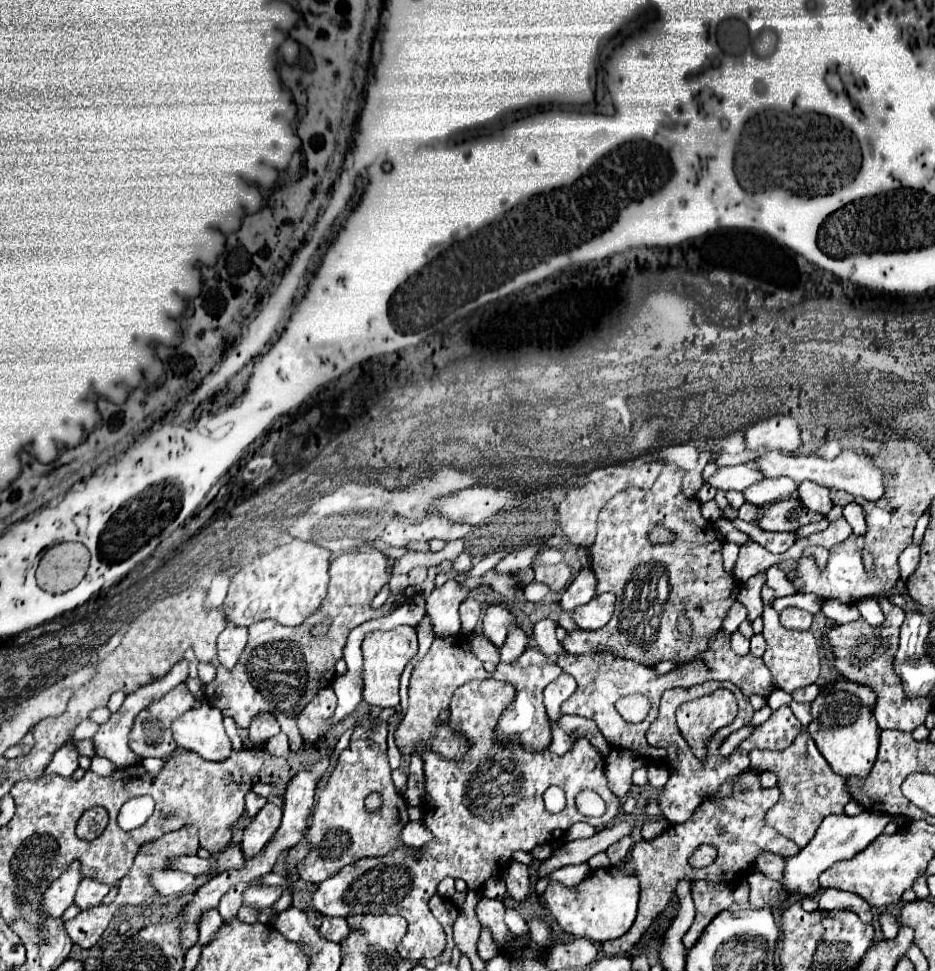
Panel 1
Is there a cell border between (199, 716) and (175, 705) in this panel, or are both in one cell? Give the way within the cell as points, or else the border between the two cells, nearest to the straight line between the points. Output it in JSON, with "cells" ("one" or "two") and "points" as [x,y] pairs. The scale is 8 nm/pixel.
{"cells":"two","points":[[179,750],[171,730],[173,720],[177,716],[192,710],[196,706],[196,701]]}

